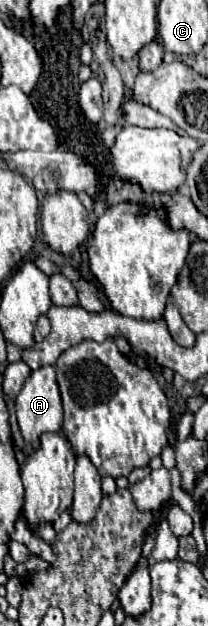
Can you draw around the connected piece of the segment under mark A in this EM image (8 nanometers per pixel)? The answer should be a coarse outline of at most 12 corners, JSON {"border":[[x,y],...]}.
{"border":[[40,366],[16,396],[24,440],[62,426],[56,366]]}

